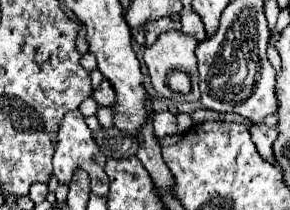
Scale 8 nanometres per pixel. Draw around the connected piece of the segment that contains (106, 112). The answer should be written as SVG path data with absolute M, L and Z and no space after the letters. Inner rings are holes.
M98 108L96 118L98 118L100 126L104 126L104 128L112 128L114 126L114 112L112 112L112 108Z

